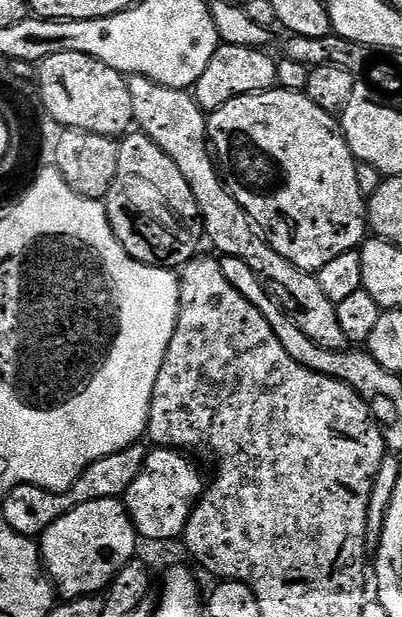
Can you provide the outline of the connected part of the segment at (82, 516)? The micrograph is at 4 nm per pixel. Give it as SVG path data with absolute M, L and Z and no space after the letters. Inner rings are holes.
M91 499L70 509L39 536L38 542L44 570L64 601L100 595L116 574L137 558L136 527L120 499Z

